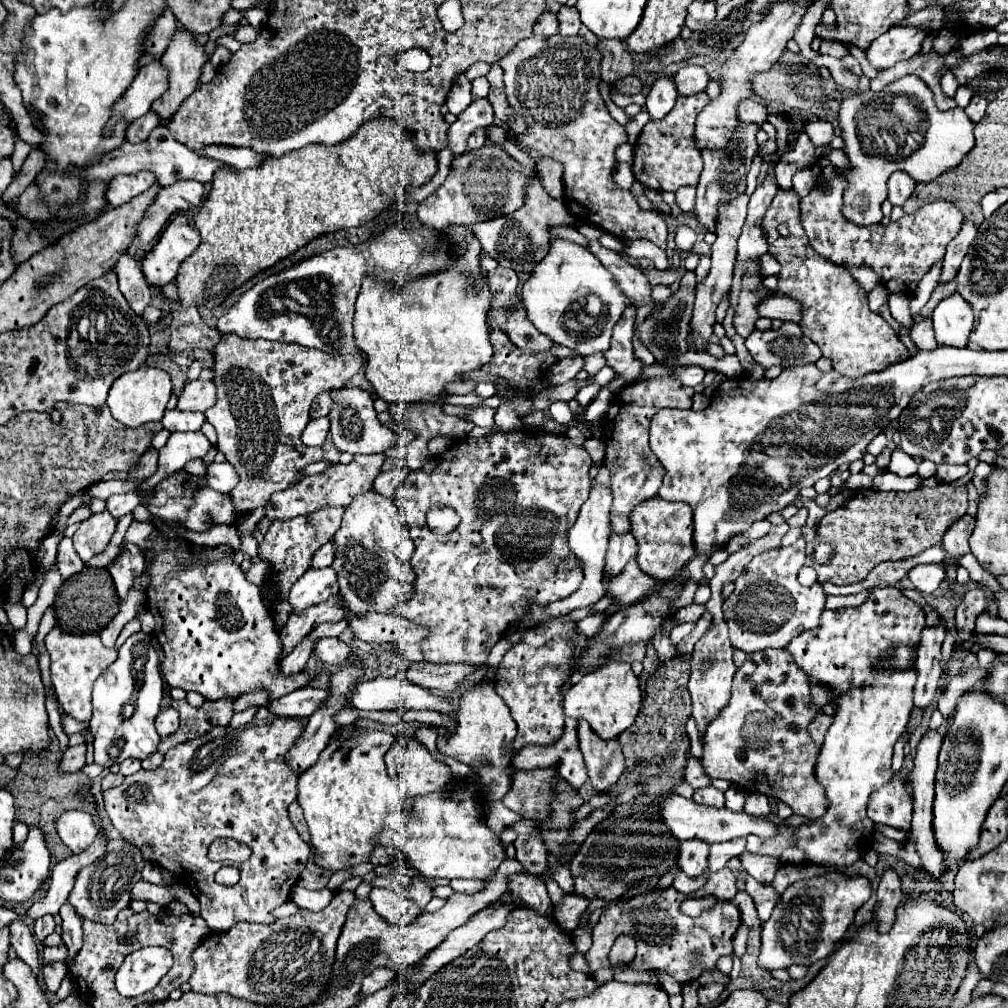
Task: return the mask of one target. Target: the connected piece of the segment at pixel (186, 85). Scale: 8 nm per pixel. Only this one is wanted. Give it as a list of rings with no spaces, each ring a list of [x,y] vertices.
[[[181,28],[175,32],[175,38],[169,44],[169,48],[165,50],[165,54],[161,56],[161,62],[169,68],[169,90],[159,100],[153,102],[151,110],[159,116],[159,120],[163,124],[167,124],[169,118],[179,110],[181,102],[185,102],[185,98],[189,98],[189,94],[193,94],[197,90],[197,86],[201,86],[201,70],[203,70],[203,64],[207,62],[207,56],[203,52],[203,46],[193,42],[191,32]]]

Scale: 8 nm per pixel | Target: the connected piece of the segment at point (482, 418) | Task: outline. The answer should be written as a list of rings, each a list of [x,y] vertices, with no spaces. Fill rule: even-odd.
[[[445,404],[443,412],[445,414],[469,416],[467,420],[477,426],[494,426],[495,408],[485,406],[485,404],[481,404],[481,406],[451,406],[451,404]]]

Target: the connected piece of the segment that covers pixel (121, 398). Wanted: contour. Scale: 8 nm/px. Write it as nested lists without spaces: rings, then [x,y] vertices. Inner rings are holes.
[[[141,366],[139,370],[127,372],[121,378],[117,378],[113,382],[113,388],[109,390],[109,410],[113,414],[115,420],[119,420],[121,424],[125,424],[127,428],[137,428],[145,422],[155,422],[161,420],[165,414],[165,406],[171,398],[171,380],[169,374],[161,368],[149,368],[149,366]]]

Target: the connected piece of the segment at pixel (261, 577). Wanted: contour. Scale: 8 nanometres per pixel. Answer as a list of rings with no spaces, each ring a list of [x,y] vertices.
[[[263,560],[253,562],[251,568],[245,572],[245,576],[249,578],[249,582],[253,582],[253,584],[259,586],[259,584],[265,582],[267,576],[269,576],[269,566],[267,566],[267,562],[263,562]]]

